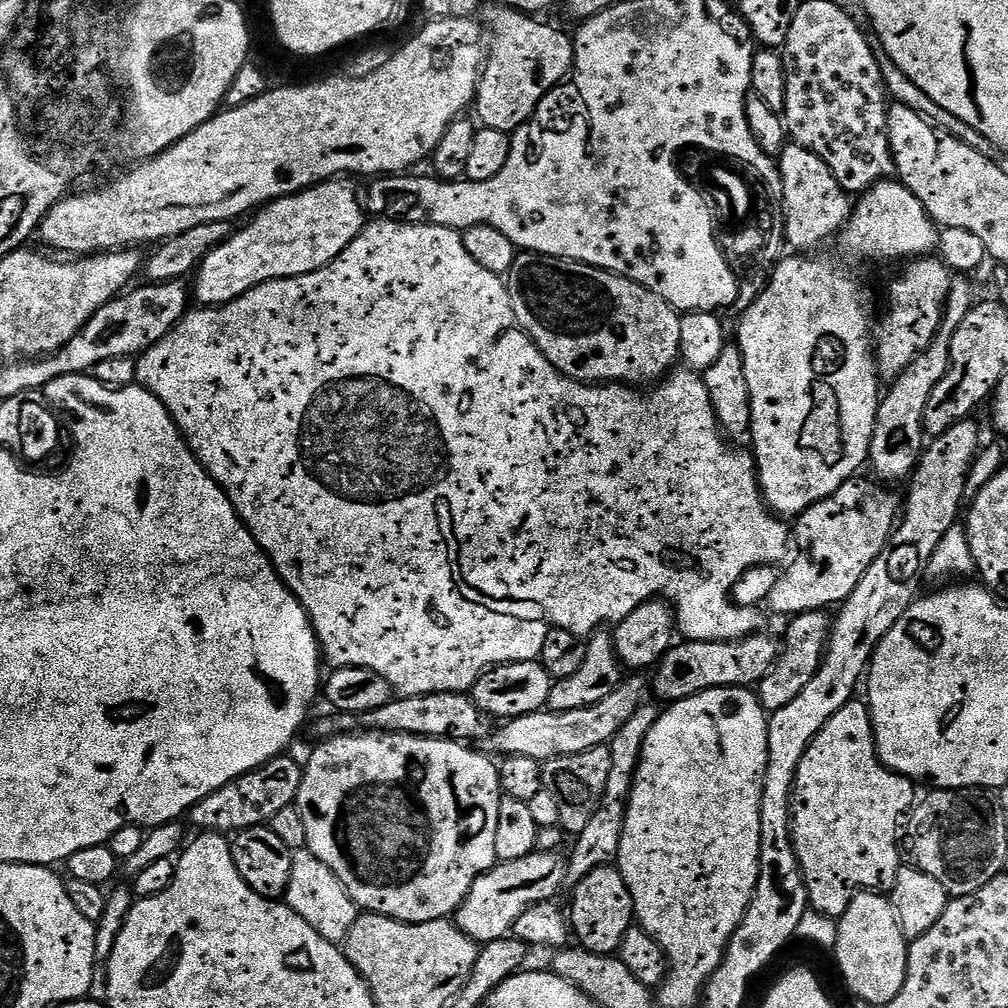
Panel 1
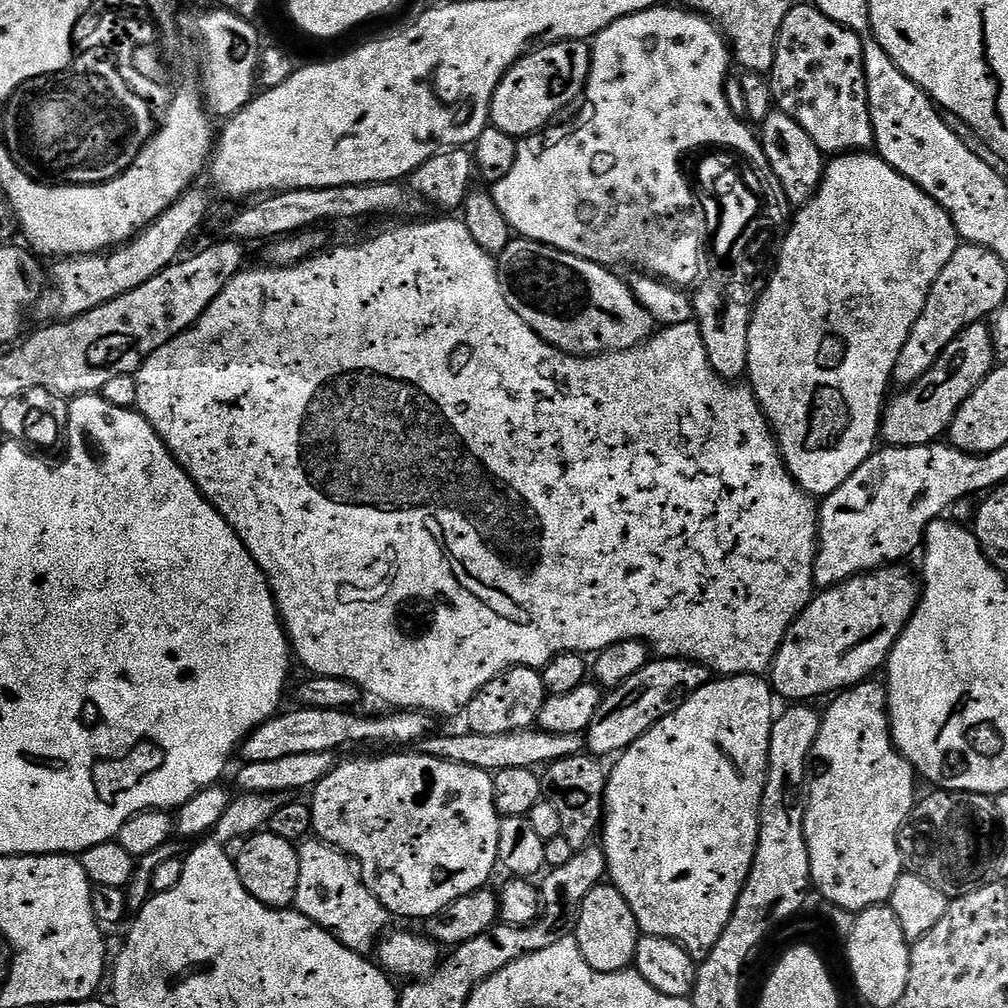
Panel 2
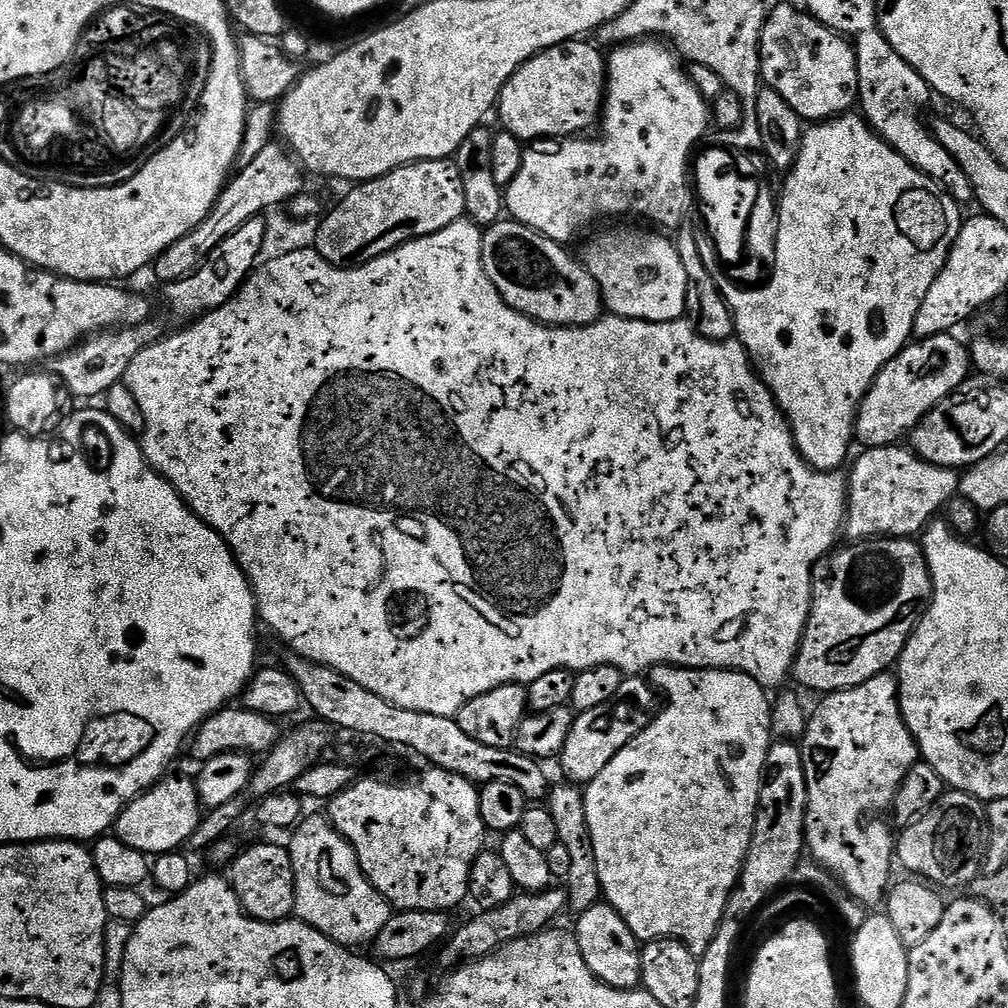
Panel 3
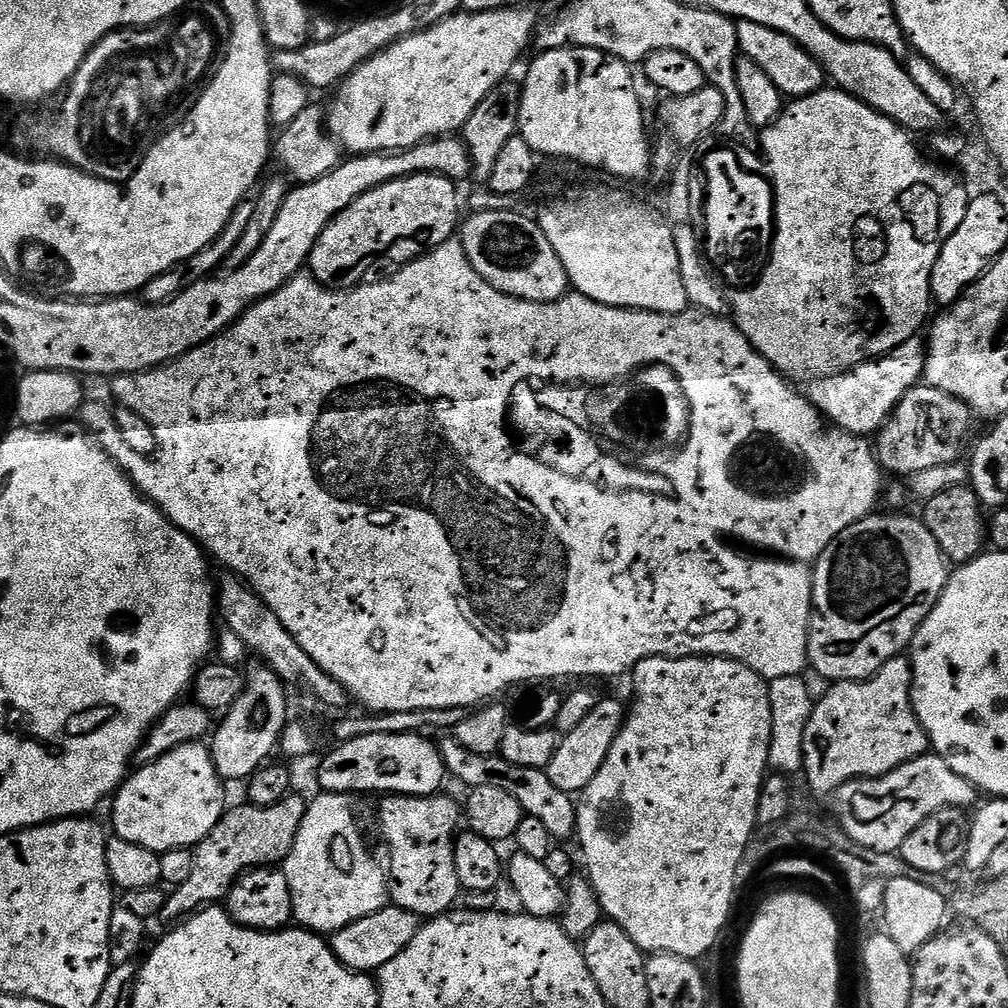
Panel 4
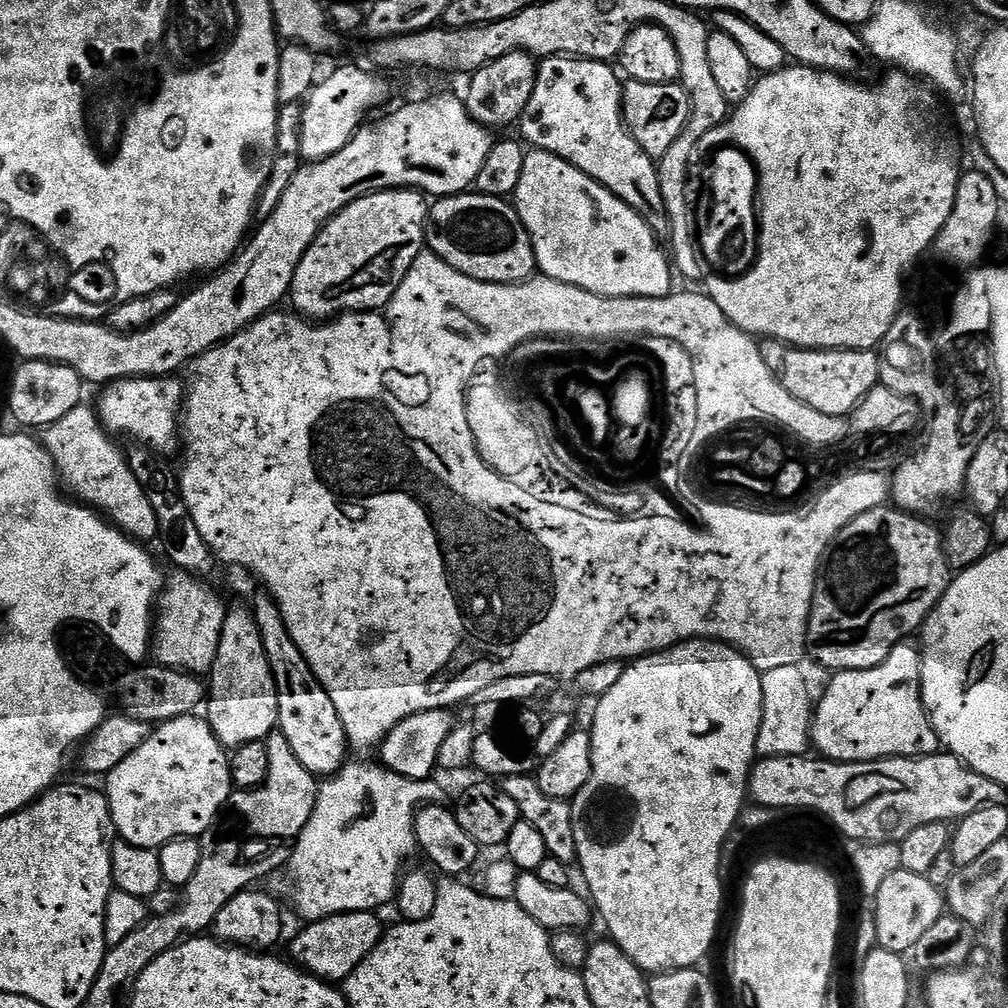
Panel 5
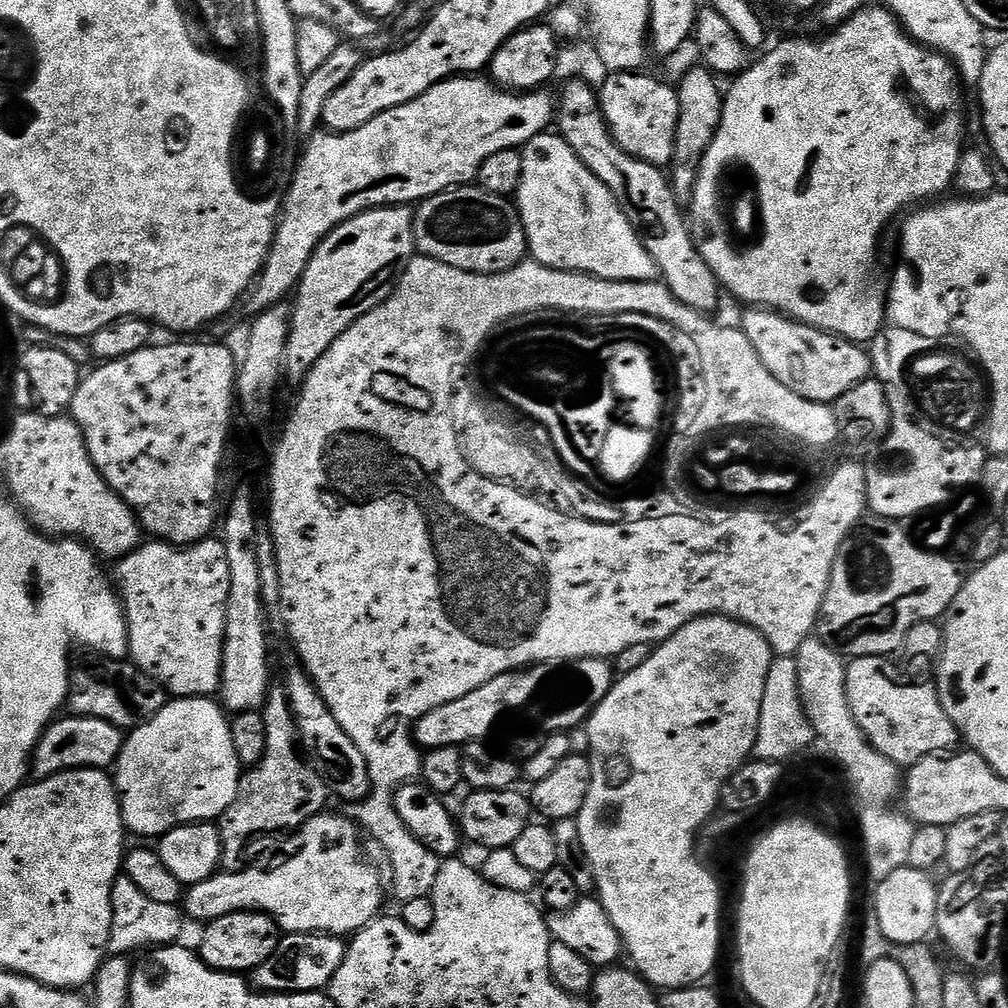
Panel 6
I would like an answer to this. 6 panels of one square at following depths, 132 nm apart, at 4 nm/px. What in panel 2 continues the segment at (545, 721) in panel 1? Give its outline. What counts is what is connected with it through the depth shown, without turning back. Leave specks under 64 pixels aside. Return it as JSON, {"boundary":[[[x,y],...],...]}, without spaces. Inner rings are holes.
{"boundary":[[[527,728],[514,734],[474,734],[461,730],[457,736],[433,734],[422,738],[414,745],[415,751],[430,758],[442,758],[446,762],[458,762],[462,766],[474,766],[484,772],[495,773],[498,769],[511,767],[538,768],[563,757],[579,755],[586,740],[581,734],[550,734],[539,728]]]}

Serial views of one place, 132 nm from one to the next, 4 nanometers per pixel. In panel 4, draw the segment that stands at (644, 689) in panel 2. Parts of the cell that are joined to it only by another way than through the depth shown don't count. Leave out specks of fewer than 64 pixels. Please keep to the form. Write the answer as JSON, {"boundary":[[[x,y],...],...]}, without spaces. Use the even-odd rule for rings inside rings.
{"boundary":[[[597,699],[593,712],[575,730],[563,733],[557,743],[554,758],[550,758],[546,769],[550,782],[563,792],[583,792],[590,782],[594,782],[594,774],[602,770],[602,762],[606,762],[606,754],[610,754],[610,746],[614,746],[614,738],[618,738],[625,719],[626,704],[622,701]]]}

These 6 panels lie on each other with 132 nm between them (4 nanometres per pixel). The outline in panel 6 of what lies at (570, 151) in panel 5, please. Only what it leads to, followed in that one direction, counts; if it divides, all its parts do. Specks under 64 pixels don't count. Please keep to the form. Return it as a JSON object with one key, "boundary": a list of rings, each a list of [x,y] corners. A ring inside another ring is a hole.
{"boundary":[[[569,80],[563,85],[563,88],[564,97],[561,100],[559,97],[558,100],[558,124],[560,120],[558,134],[560,137],[572,147],[574,154],[578,154],[580,161],[610,189],[617,202],[622,205],[624,213],[628,215],[636,231],[640,233],[640,240],[646,246],[650,258],[656,260],[656,267],[662,277],[662,282],[672,291],[674,298],[678,298],[680,302],[686,302],[688,306],[699,312],[715,313],[715,308],[720,304],[722,285],[719,278],[712,273],[712,268],[706,266],[706,262],[700,256],[700,251],[692,241],[692,229],[682,207],[675,200],[669,177],[661,169],[655,168],[654,165],[635,160],[630,154],[626,154],[626,150],[622,150],[618,146],[618,142],[614,142],[600,109],[600,97],[595,87],[580,80]]]}

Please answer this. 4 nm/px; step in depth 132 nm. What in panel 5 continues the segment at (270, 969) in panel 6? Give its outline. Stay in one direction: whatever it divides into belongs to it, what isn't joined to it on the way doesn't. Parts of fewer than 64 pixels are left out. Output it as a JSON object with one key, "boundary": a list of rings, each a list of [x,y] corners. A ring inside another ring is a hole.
{"boundary":[[[375,911],[346,912],[305,923],[304,929],[292,940],[291,959],[325,982],[343,982],[366,962],[368,955],[383,940],[386,924],[378,916]]]}

